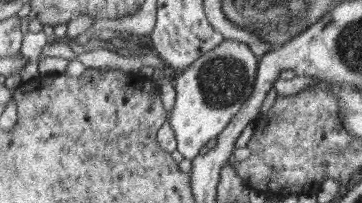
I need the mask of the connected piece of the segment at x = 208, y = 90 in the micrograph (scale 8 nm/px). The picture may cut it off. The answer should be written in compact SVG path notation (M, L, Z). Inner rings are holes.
M225 40L221 45L213 50L201 55L193 65L188 66L180 73L174 74L176 77L176 102L174 108L168 113L167 123L173 128L177 142L177 150L185 159L194 160L198 158L198 153L202 147L208 144L208 141L216 141L226 130L226 127L233 122L232 115L237 115L242 105L245 105L246 99L253 93L252 85L256 79L256 57L254 51L248 43L240 41Z

